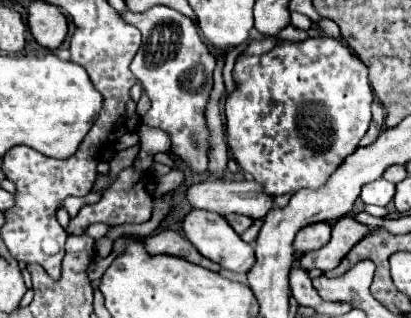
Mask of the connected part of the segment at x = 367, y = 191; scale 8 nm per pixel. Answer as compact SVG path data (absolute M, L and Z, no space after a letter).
M379 178L371 184L365 184L361 190L361 200L365 204L377 204L377 206L387 206L387 202L395 194L395 184L387 182L385 178Z

